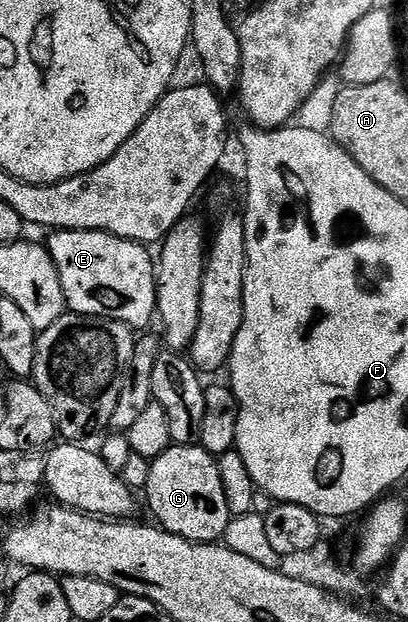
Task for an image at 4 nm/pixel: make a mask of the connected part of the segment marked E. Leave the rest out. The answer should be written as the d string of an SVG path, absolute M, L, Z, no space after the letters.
M57 231L50 236L51 240L46 240L45 246L50 251L53 261L57 265L57 273L61 277L61 289L67 298L67 306L74 314L92 315L95 319L112 319L118 323L124 323L126 327L140 329L146 325L150 319L154 320L157 315L155 305L155 269L156 264L153 262L153 255L150 255L148 248L141 243L134 243L132 239L122 239L116 235L110 235L104 231Z

